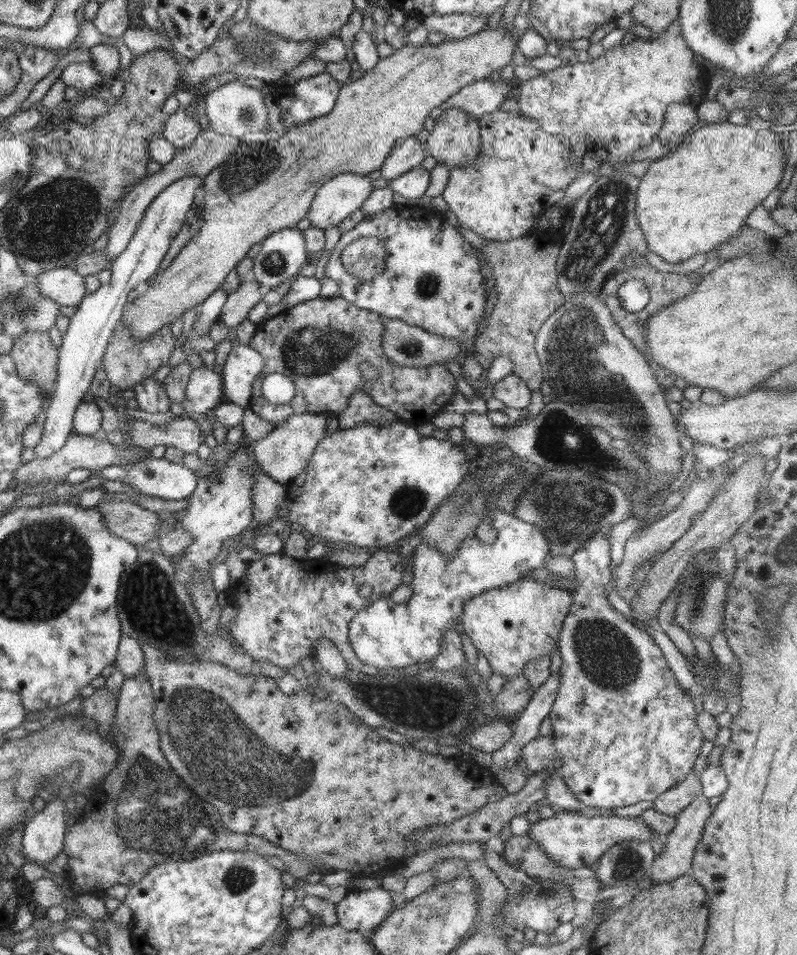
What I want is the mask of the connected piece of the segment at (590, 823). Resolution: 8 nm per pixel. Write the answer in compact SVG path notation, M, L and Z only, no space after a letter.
M558 810L552 818L531 823L530 835L554 861L569 869L595 867L599 858L613 845L623 840L650 843L653 835L640 817L594 816L584 817L578 812Z

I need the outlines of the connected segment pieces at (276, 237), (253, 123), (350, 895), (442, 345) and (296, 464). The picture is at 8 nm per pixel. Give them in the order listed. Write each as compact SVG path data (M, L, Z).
M284 228L267 236L262 242L262 250L253 260L254 279L263 291L274 289L291 276L297 276L301 268L313 257L306 251L303 232L295 228Z
M235 80L220 85L216 90L205 95L205 113L208 116L210 128L228 136L241 138L249 132L260 132L268 128L268 111L264 105L264 97L260 90L247 86L242 80Z
M381 886L350 889L336 904L337 924L368 936L392 912L394 906L390 891Z
M384 319L384 333L381 338L382 352L397 366L425 367L459 360L460 344L455 338L442 338L437 334L426 333L422 328L411 326L397 319Z
M302 413L274 424L268 436L256 440L254 444L252 452L254 452L258 469L268 474L272 480L286 486L310 463L315 448L326 434L326 417L327 415L321 413Z

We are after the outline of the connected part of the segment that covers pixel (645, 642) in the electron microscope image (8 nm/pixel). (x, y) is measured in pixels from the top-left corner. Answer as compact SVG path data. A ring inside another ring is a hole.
M596 531L591 539L587 540L580 548L577 548L572 554L571 559L574 563L573 580L576 581L576 590L572 593L573 603L564 619L561 631L559 632L558 646L560 646L560 656L562 658L562 667L560 668L560 687L556 701L547 716L552 723L552 742L556 751L556 759L560 759L563 764L559 766L558 772L561 774L563 781L568 785L568 788L576 796L583 807L592 807L596 809L616 809L618 807L627 807L635 805L642 801L654 801L659 794L666 792L674 786L674 783L680 782L686 775L692 771L694 762L698 758L700 747L703 742L702 732L697 726L697 713L694 709L694 700L690 699L682 687L680 681L676 681L674 673L670 671L670 666L664 659L664 653L661 648L654 642L650 634L633 625L620 612L617 612L604 593L604 586L612 580L610 572L610 542L602 532Z

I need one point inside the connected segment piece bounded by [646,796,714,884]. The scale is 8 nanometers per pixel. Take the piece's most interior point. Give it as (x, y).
(676, 859)

